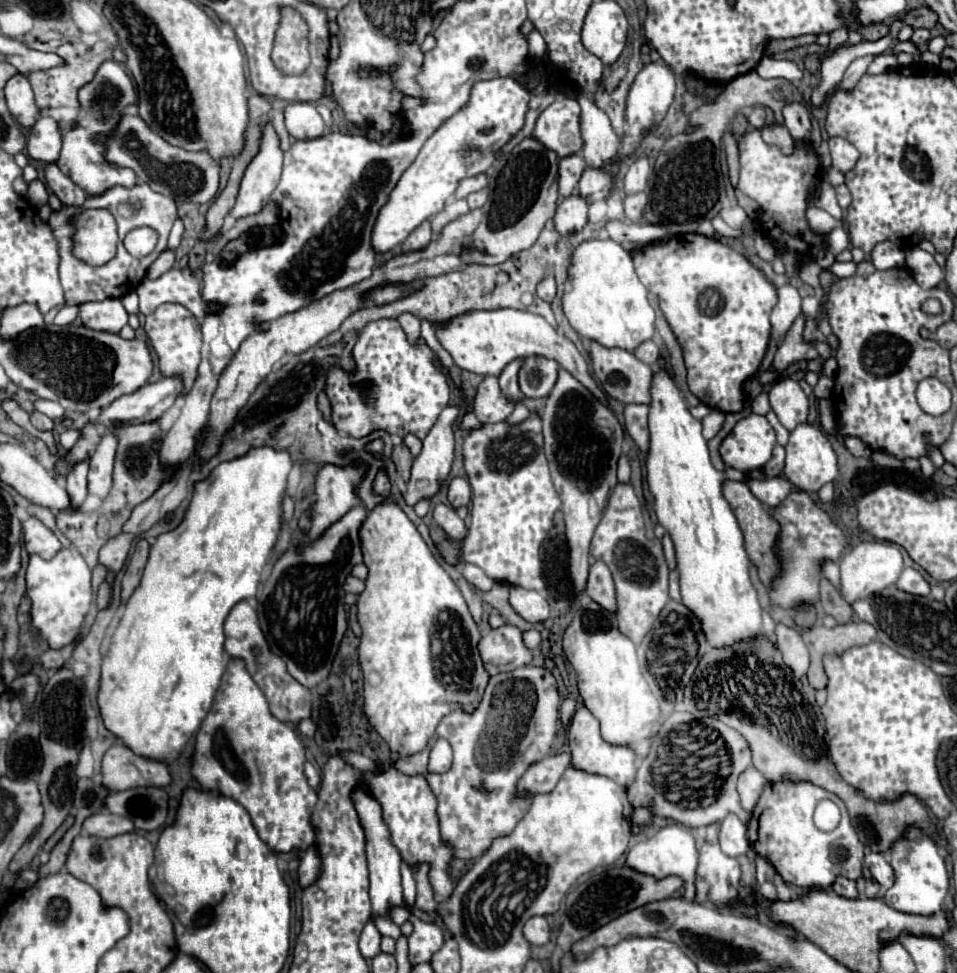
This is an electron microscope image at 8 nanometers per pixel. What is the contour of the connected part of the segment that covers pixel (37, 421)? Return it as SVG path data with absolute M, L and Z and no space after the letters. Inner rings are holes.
M31 411L29 417L31 417L31 423L33 423L37 429L41 429L41 431L47 431L47 429L53 429L53 427L55 427L55 421L49 419L47 415L39 413L39 411Z

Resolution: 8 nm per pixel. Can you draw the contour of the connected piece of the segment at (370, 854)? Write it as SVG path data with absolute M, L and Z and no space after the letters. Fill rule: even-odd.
M355 789L351 793L355 811L359 815L359 821L365 831L365 851L367 851L367 865L369 865L369 895L371 895L371 905L373 913L377 915L387 915L389 907L393 905L403 905L403 889L401 889L401 857L397 847L391 843L391 833L383 821L383 811L379 801L367 793L365 789Z

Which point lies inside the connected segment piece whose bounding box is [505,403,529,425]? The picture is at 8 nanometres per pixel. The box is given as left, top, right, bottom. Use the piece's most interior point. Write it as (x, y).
(520, 412)

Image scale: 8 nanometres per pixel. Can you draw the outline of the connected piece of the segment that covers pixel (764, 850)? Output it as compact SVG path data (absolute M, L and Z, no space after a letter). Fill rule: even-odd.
M779 781L779 783L769 783L763 789L763 795L759 803L755 805L755 817L757 819L757 831L749 833L751 847L755 849L757 855L765 857L777 873L783 877L785 883L793 883L799 887L819 887L825 889L833 885L833 881L843 875L853 881L861 877L863 871L863 851L865 845L859 841L847 809L843 801L813 785L813 783L791 783L791 781ZM821 799L831 799L839 809L841 809L841 823L835 831L825 833L819 831L813 825L813 811Z

